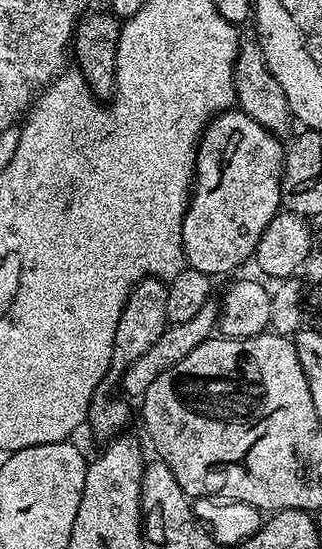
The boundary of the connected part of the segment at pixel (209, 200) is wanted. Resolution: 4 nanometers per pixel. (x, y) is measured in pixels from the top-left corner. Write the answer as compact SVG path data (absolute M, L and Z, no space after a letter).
M231 108L211 118L198 142L194 184L182 225L185 265L211 276L230 274L253 259L254 249L282 206L284 146L252 116Z

